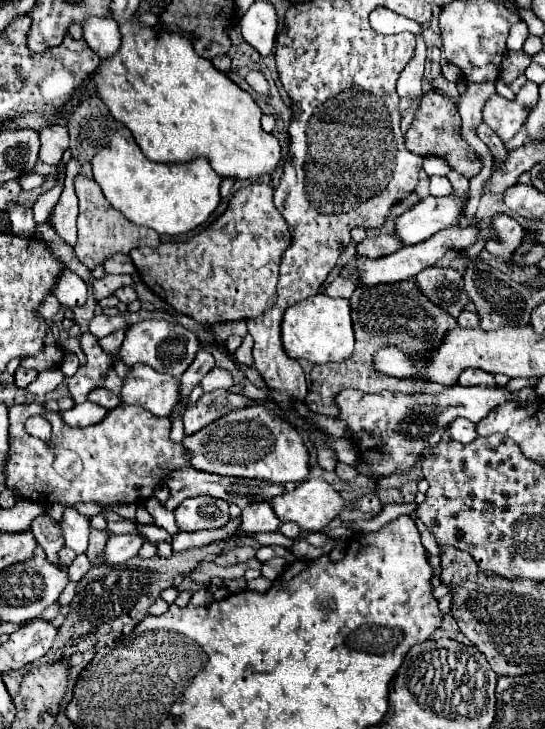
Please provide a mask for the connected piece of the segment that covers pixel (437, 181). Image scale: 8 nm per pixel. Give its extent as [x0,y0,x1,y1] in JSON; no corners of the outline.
[430,177,452,195]

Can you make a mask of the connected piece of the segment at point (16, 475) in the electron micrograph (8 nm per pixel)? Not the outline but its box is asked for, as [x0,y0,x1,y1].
[6,403,188,505]

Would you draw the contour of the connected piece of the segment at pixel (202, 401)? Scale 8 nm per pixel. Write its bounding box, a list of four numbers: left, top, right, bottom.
[182,389,256,435]

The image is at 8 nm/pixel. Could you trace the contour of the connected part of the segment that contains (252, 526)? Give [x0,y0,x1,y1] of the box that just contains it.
[242,503,280,533]

